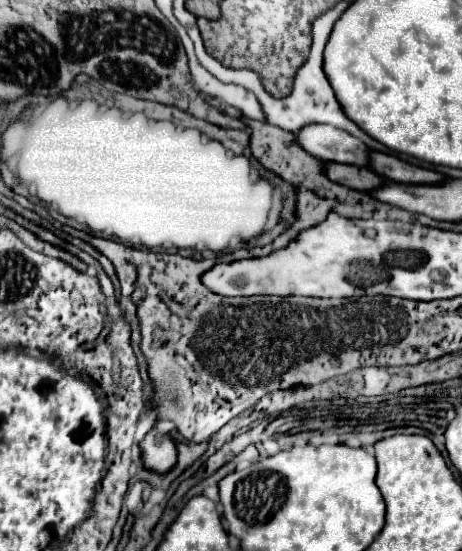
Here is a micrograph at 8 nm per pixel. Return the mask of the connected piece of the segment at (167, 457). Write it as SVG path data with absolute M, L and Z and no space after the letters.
M152 429L138 445L142 451L144 465L158 473L166 473L176 463L176 447L170 435L164 435Z

